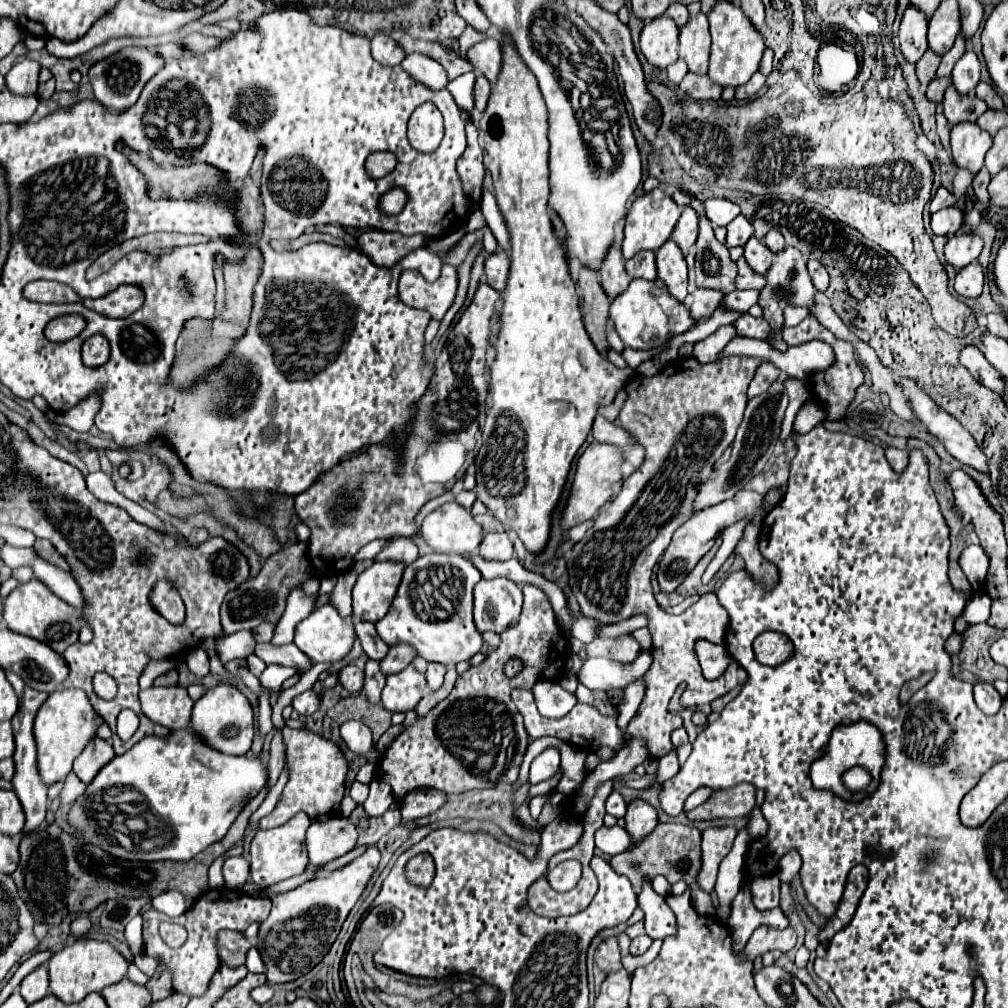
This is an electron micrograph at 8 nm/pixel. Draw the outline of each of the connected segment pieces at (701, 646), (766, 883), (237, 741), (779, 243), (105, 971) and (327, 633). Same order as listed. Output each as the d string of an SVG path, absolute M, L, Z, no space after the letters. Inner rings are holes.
M696 641L695 653L698 655L702 673L706 679L716 679L720 677L722 671L726 671L728 663L732 661L728 649L724 645L710 643L710 641Z
M759 877L750 884L753 904L760 911L770 910L780 903L780 879L772 877Z
M220 683L216 687L210 687L192 709L190 719L190 731L198 735L204 743L208 743L212 749L218 749L226 755L244 755L254 739L254 713L248 703L248 699L234 689L232 685Z
M770 231L770 233L764 237L764 241L766 241L766 245L768 245L768 249L770 249L772 253L780 253L780 251L786 247L784 237L782 237L778 231Z
M80 939L64 945L58 953L50 957L50 993L64 1003L76 1003L92 991L102 991L104 987L122 981L126 977L126 969L128 961L110 943L96 939Z
M324 605L316 611L312 611L300 625L296 625L296 635L294 643L298 645L300 651L304 651L314 663L336 663L344 659L356 639L354 631L354 617L342 617L334 605Z

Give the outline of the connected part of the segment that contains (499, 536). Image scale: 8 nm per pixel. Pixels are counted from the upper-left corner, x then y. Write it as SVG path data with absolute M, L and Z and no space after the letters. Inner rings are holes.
M488 533L480 543L480 557L486 561L510 561L514 557L512 541L506 533Z

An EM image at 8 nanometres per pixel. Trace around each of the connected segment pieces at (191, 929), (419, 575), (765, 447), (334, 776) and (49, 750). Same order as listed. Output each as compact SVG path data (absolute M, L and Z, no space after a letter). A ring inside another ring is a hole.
M210 889L206 891L184 915L170 919L164 913L156 911L156 909L148 909L142 917L144 917L144 929L142 929L142 937L144 937L144 953L160 959L166 969L172 973L172 989L176 993L189 996L201 996L207 992L211 977L216 973L218 967L218 953L216 953L216 933L220 929L234 929L234 931L246 931L246 927L254 921L264 921L268 917L272 909L270 899L252 899L244 893L236 893L236 891L228 891L228 889ZM162 921L174 921L174 923L182 923L188 931L188 939L180 949L168 949L166 943L162 941L158 927Z
M432 553L418 557L404 569L402 583L388 613L376 623L378 635L390 647L408 643L426 661L436 661L446 667L472 659L484 643L472 621L472 591L480 579L482 575L474 563L462 555ZM438 601L448 601L450 609Z
M782 381L772 383L766 393L762 393L762 395L748 401L744 419L742 419L742 423L738 427L738 433L736 433L736 439L732 443L730 459L712 473L710 481L700 485L700 493L698 493L698 499L696 499L696 509L698 511L734 497L736 491L740 491L754 475L758 475L764 469L764 465L766 465L768 457L772 455L772 451L776 447L776 441L780 437L780 425L782 425L786 407L788 407L788 395L782 387Z
M290 727L282 729L282 739L286 745L288 783L274 811L260 819L260 829L272 829L284 825L292 815L300 811L308 813L312 821L340 815L340 801L344 797L344 779L346 779L348 763L342 751L338 749L338 745L308 729L290 729Z
M58 689L38 709L34 721L34 739L38 747L38 769L46 785L62 781L70 771L74 759L82 753L88 741L96 735L98 715L92 709L88 697L80 689Z

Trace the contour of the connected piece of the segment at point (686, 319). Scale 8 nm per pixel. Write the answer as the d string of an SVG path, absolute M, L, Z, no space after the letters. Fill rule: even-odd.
M632 279L628 289L612 301L610 319L614 321L614 327L620 339L624 341L624 345L632 349L660 347L666 341L670 341L674 335L684 333L692 325L690 311L668 293L666 285L660 279L654 281Z

